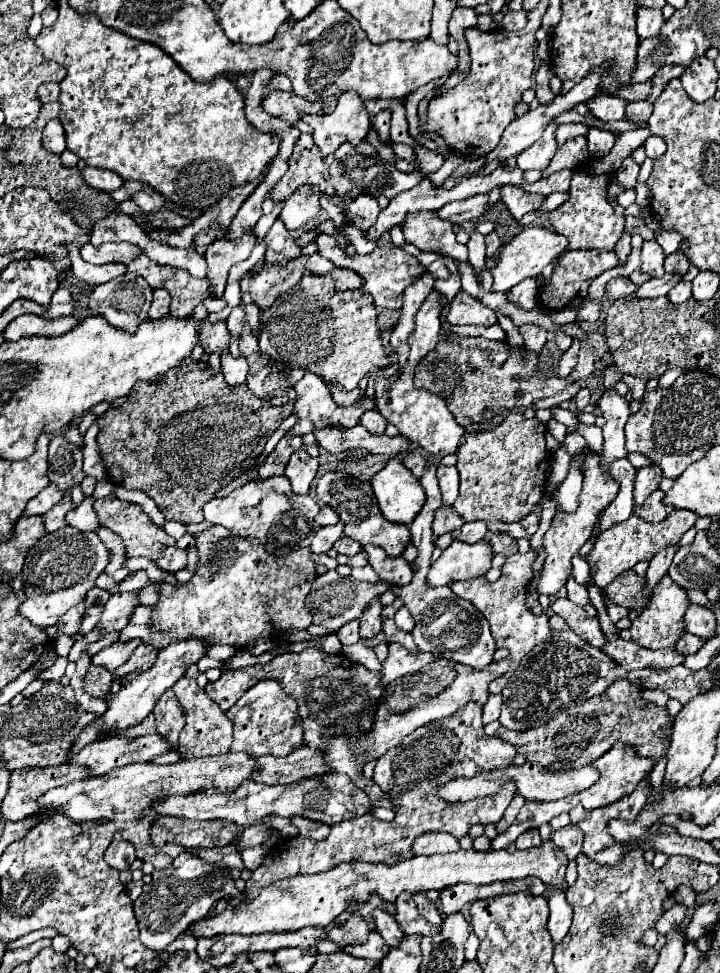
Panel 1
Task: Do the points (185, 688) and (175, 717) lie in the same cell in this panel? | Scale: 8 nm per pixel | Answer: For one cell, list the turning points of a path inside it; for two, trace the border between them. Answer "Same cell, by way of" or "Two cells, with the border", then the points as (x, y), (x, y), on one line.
Two cells, with the border (172, 689), (174, 690), (175, 696), (179, 699), (181, 706), (183, 706), (183, 708), (185, 709), (186, 714), (186, 724), (180, 733), (180, 753)

